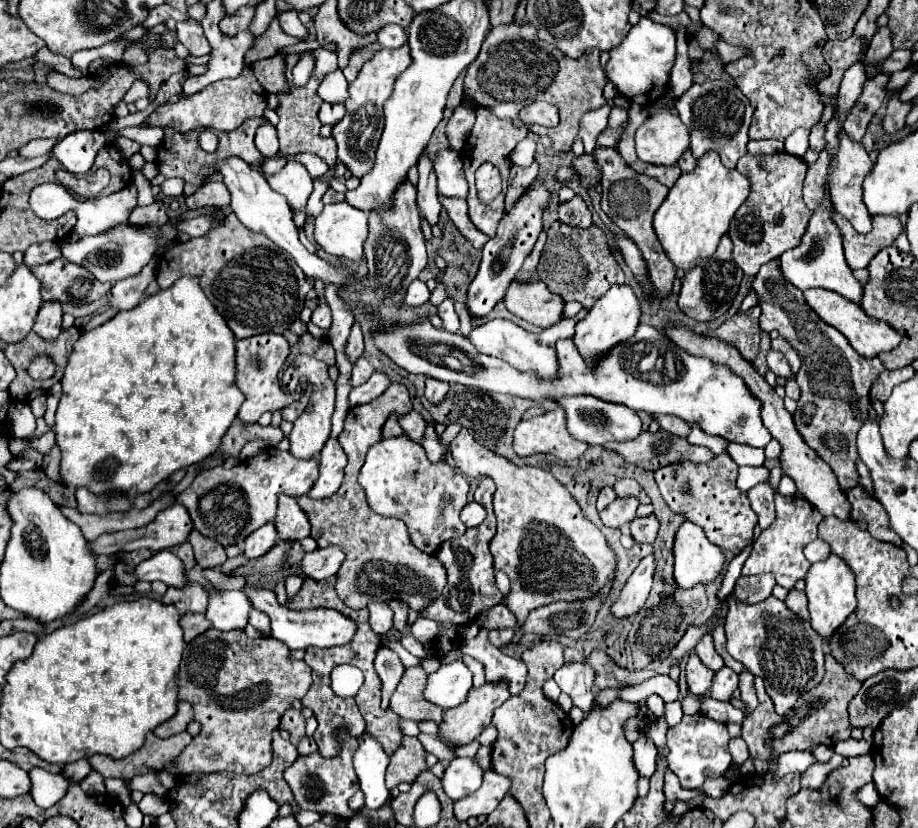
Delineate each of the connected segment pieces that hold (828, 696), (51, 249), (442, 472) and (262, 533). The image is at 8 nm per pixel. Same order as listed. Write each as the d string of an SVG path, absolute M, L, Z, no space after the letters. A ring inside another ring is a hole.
M829 650L825 654L825 668L827 668L825 678L815 688L801 694L799 700L795 702L795 706L785 716L779 716L773 708L773 702L767 700L769 696L765 692L765 682L761 678L755 678L759 706L751 714L745 716L743 734L741 734L751 750L751 756L759 756L759 760L771 762L775 754L783 754L789 750L805 750L805 740L833 746L851 736L853 728L849 722L847 706L849 706L851 698L859 692L861 682L847 676L843 672L843 666L837 664L833 656L829 656Z
M65 236L63 240L51 240L51 242L43 242L43 244L33 244L31 248L25 250L25 264L27 266L39 266L39 264L47 264L53 262L57 258L61 258L61 242L69 242L69 236Z
M407 434L397 438L379 440L365 456L365 464L359 474L359 484L367 494L369 508L379 516L393 516L407 524L411 542L427 554L435 554L447 540L459 538L465 532L459 520L461 508L467 504L469 484L465 476L451 470L447 462L431 464L419 442Z
M263 524L263 528L259 528L259 532L253 532L247 540L245 540L245 550L243 554L247 558L257 558L263 556L265 552L269 552L275 542L279 540L277 532L275 532L275 524Z

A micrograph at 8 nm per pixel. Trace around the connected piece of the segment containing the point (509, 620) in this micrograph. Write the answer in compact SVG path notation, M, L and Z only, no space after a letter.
M497 604L495 608L491 608L485 626L489 630L493 630L493 628L505 628L505 626L517 628L517 620L515 620L515 616L511 616L511 610L505 604Z

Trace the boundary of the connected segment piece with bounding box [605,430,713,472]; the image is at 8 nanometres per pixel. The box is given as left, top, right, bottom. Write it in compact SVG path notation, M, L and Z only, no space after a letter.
M643 432L639 438L629 442L611 442L605 444L605 448L621 454L625 462L637 464L643 470L659 470L667 464L677 464L683 460L693 462L709 462L713 458L711 450L705 446L693 446L685 438L671 436L669 432Z

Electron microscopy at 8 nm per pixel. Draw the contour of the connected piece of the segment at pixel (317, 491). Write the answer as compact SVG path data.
M329 438L321 450L321 474L319 480L309 490L311 498L327 498L339 490L343 482L343 468L347 466L347 456L343 456L343 448L339 448L337 438Z

